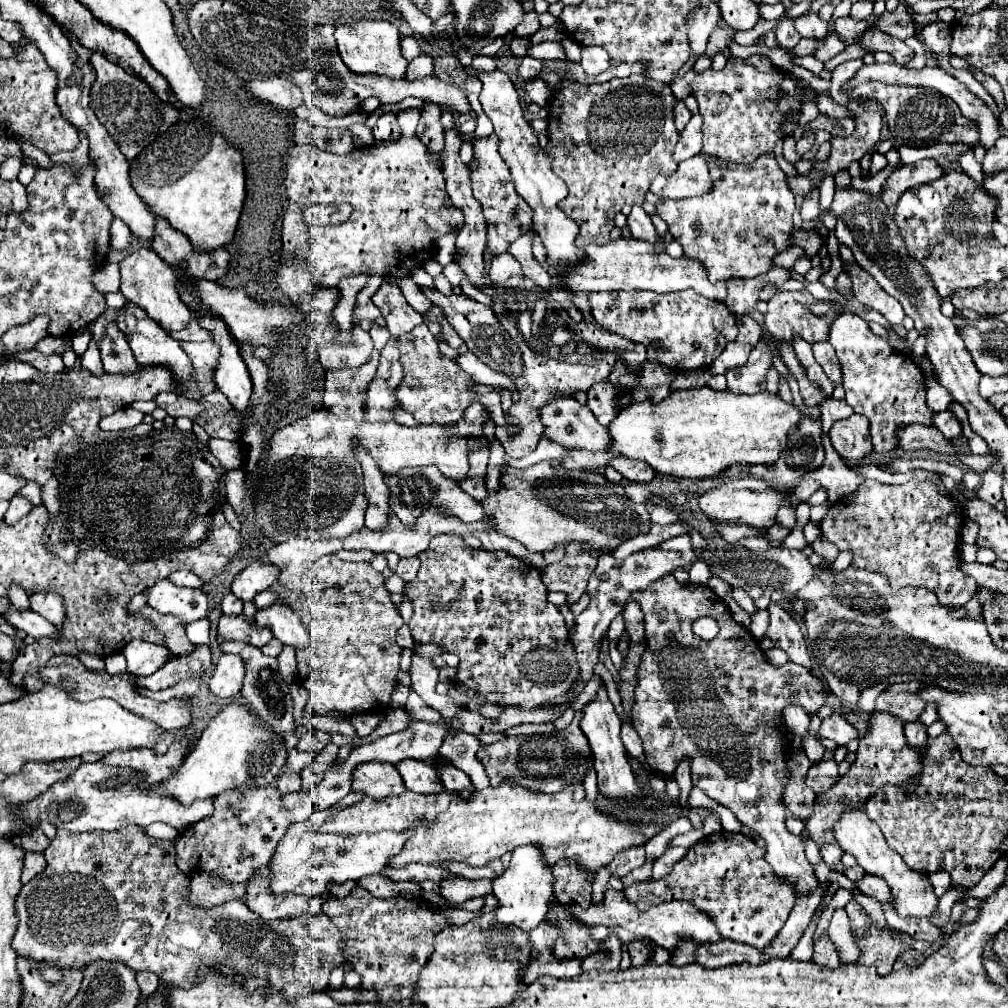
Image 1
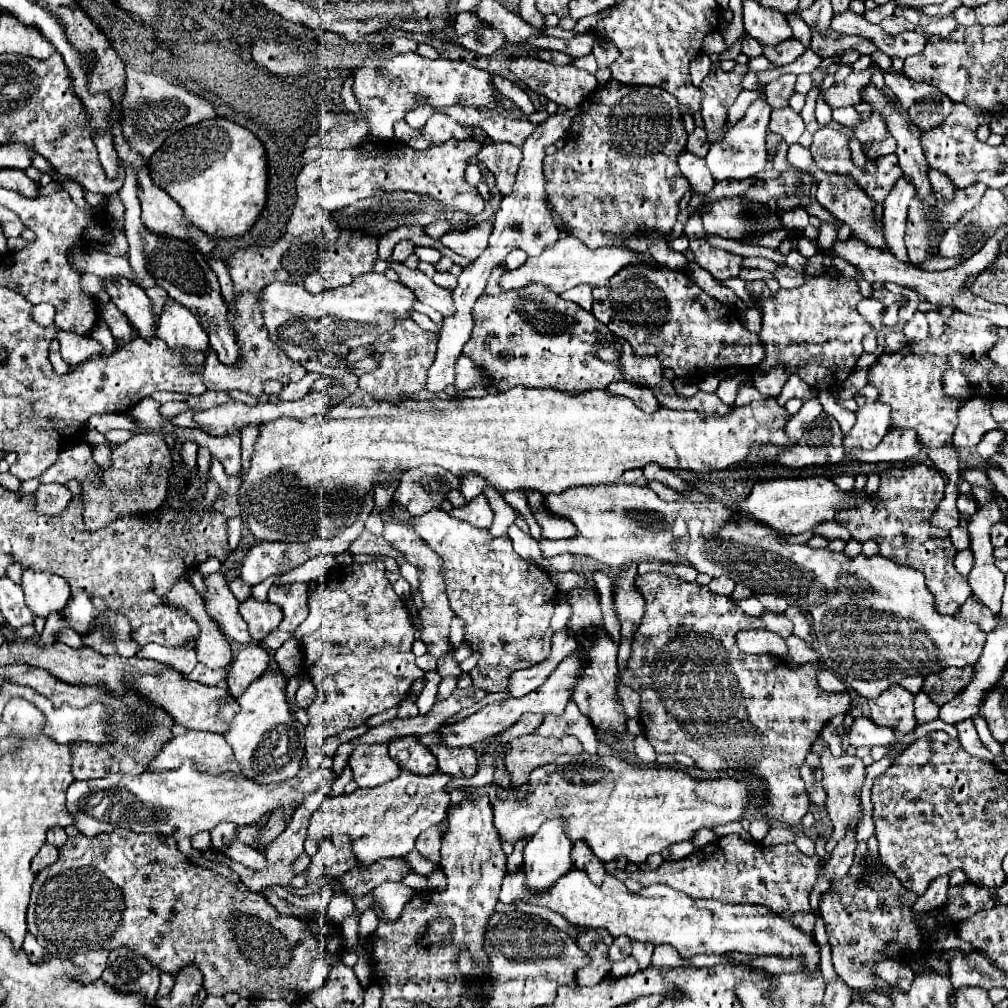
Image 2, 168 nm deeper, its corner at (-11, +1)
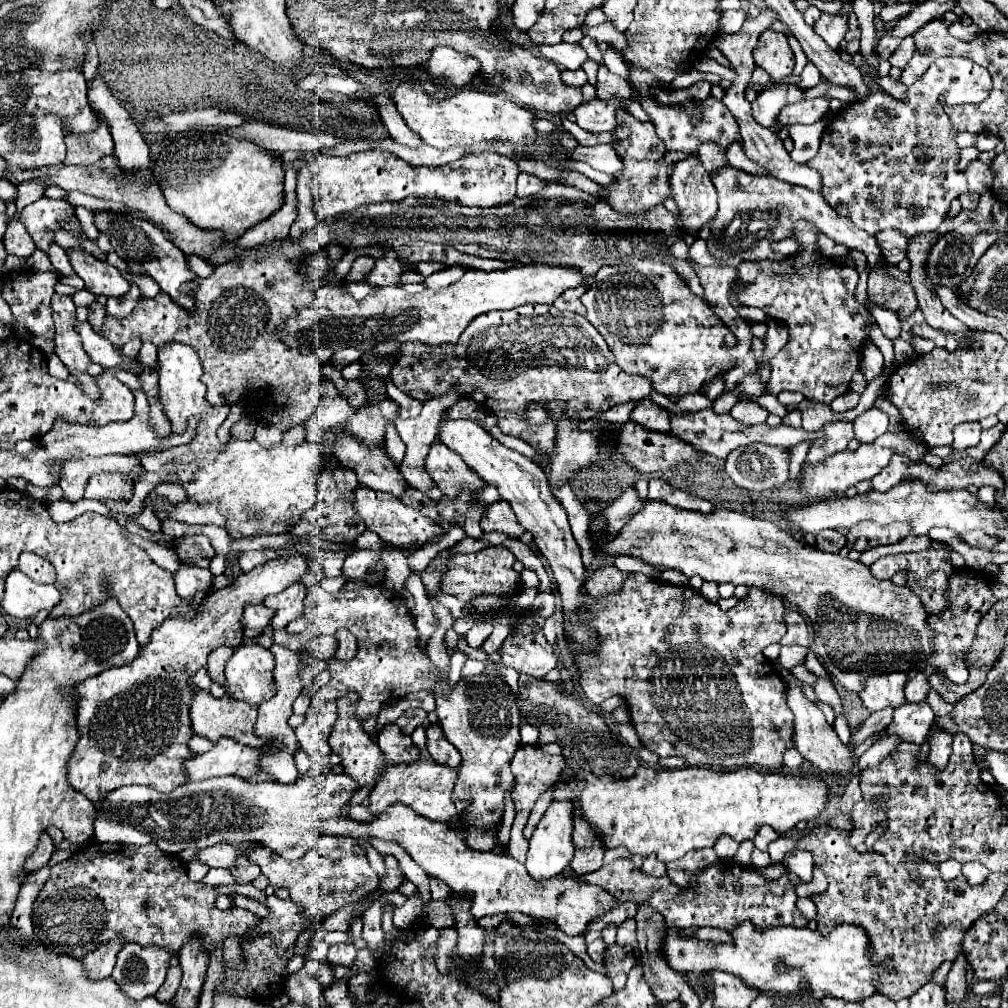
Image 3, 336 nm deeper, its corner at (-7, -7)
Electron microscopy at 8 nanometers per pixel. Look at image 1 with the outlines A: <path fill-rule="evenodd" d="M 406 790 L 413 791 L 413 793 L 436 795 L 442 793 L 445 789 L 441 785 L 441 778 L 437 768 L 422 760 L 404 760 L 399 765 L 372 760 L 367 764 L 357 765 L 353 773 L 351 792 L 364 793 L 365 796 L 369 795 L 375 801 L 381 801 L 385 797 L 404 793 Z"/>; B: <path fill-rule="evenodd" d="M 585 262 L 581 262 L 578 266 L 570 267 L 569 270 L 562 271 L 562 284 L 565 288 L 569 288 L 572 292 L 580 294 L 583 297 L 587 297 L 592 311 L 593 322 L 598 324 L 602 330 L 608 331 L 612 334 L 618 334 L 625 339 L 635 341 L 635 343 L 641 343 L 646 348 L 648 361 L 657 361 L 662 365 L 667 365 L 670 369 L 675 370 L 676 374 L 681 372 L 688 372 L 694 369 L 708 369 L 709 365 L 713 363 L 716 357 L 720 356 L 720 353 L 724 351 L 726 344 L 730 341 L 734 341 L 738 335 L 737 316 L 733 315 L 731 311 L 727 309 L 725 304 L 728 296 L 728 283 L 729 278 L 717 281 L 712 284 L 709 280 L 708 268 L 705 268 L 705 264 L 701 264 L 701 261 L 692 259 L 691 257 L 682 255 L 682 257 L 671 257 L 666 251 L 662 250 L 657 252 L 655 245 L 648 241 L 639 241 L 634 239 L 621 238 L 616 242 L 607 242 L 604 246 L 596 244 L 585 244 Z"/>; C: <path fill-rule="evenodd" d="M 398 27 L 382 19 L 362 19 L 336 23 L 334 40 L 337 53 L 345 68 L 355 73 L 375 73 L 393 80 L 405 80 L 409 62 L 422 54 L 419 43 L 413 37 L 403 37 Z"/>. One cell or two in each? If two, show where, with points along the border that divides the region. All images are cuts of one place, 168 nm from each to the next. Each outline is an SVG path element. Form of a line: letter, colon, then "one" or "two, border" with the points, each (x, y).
A: two, border (396, 765), (396, 770), (406, 789)
B: two, border (586, 296), (592, 291), (648, 290), (664, 293), (692, 288), (701, 295), (724, 302)
C: two, border (403, 37), (400, 41), (400, 52), (409, 61)

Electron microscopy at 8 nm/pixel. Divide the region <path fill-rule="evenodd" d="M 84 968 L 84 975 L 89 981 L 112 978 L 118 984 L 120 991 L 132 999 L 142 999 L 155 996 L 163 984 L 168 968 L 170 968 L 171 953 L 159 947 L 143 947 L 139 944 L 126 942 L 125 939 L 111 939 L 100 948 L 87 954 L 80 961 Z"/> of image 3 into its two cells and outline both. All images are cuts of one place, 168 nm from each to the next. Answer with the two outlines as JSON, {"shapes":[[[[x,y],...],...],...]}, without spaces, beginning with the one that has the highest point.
{"shapes":[[[[111,939],[104,944],[100,944],[100,948],[87,954],[87,956],[80,961],[84,968],[85,977],[87,977],[89,981],[110,977],[115,967],[117,954],[125,944],[125,939]]],[[[126,942],[117,954],[110,974],[120,991],[132,999],[155,996],[172,962],[171,953],[159,947],[143,947]]]]}

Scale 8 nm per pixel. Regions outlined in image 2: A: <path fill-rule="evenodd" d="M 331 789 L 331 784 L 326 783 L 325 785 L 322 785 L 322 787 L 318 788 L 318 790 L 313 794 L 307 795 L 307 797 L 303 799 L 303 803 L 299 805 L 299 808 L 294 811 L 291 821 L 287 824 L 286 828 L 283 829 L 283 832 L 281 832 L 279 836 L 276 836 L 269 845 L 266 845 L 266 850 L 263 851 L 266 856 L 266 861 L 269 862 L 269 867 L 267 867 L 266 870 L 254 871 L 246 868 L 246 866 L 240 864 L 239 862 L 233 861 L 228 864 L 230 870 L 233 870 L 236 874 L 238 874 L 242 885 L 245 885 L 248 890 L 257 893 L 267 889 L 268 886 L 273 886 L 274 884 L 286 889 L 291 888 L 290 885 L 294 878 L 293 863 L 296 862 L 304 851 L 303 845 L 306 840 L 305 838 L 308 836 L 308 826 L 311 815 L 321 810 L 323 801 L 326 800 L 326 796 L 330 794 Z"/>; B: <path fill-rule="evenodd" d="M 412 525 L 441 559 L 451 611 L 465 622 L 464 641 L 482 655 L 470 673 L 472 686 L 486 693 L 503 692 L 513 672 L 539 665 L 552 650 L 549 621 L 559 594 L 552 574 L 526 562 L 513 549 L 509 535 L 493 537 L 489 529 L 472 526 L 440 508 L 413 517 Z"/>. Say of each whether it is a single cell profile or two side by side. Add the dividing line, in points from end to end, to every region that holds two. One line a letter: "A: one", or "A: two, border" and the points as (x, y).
A: one
B: one

